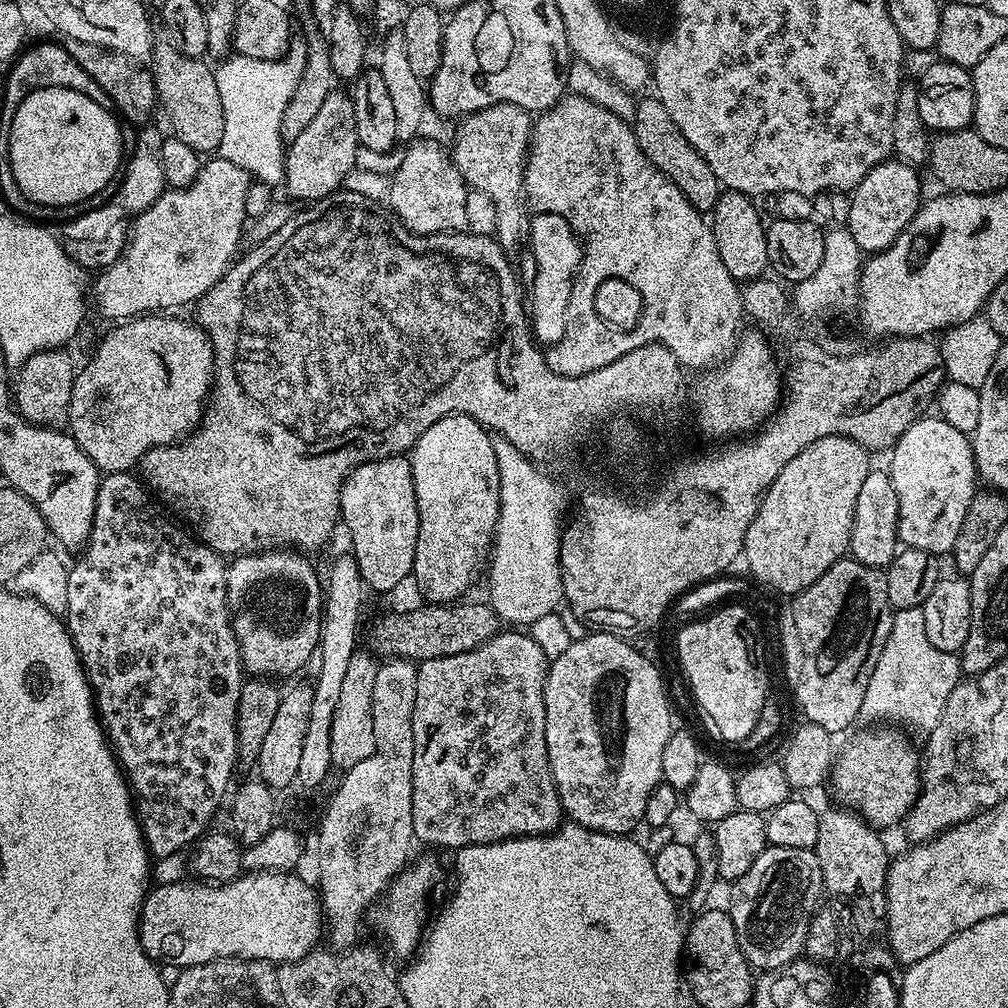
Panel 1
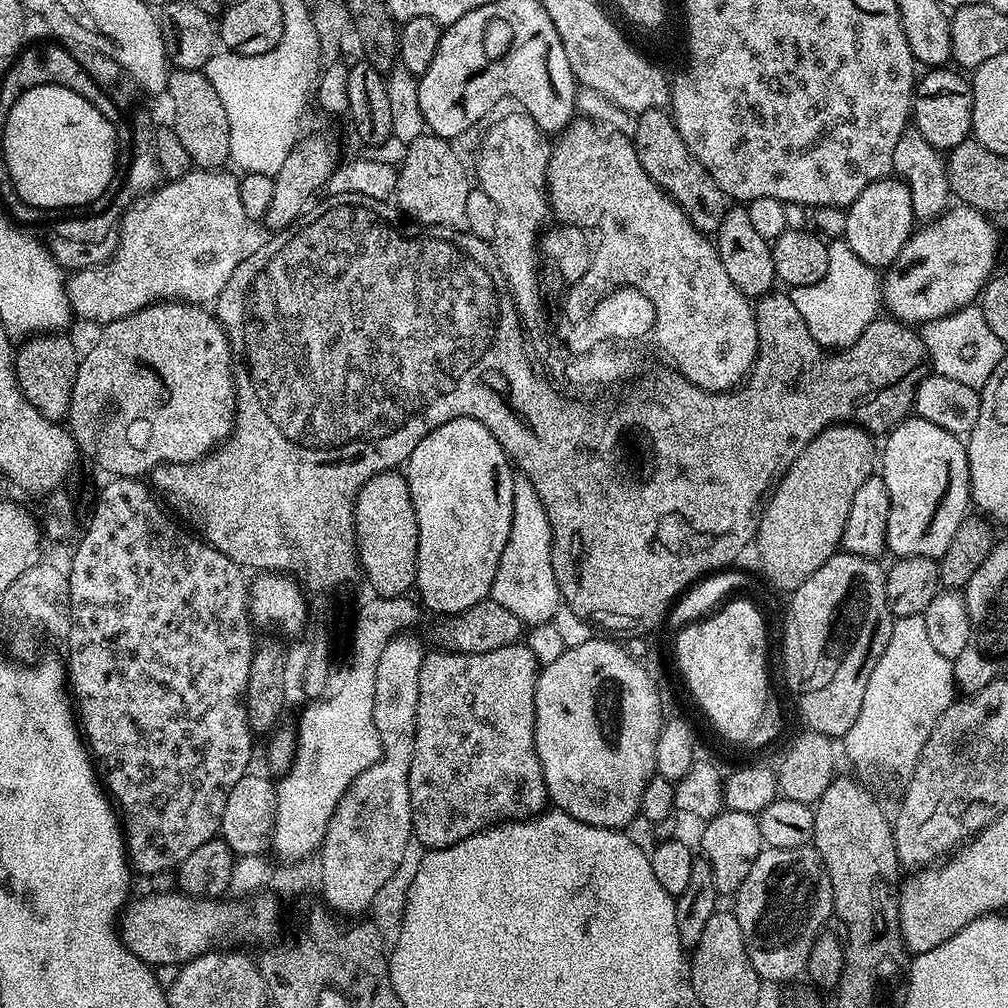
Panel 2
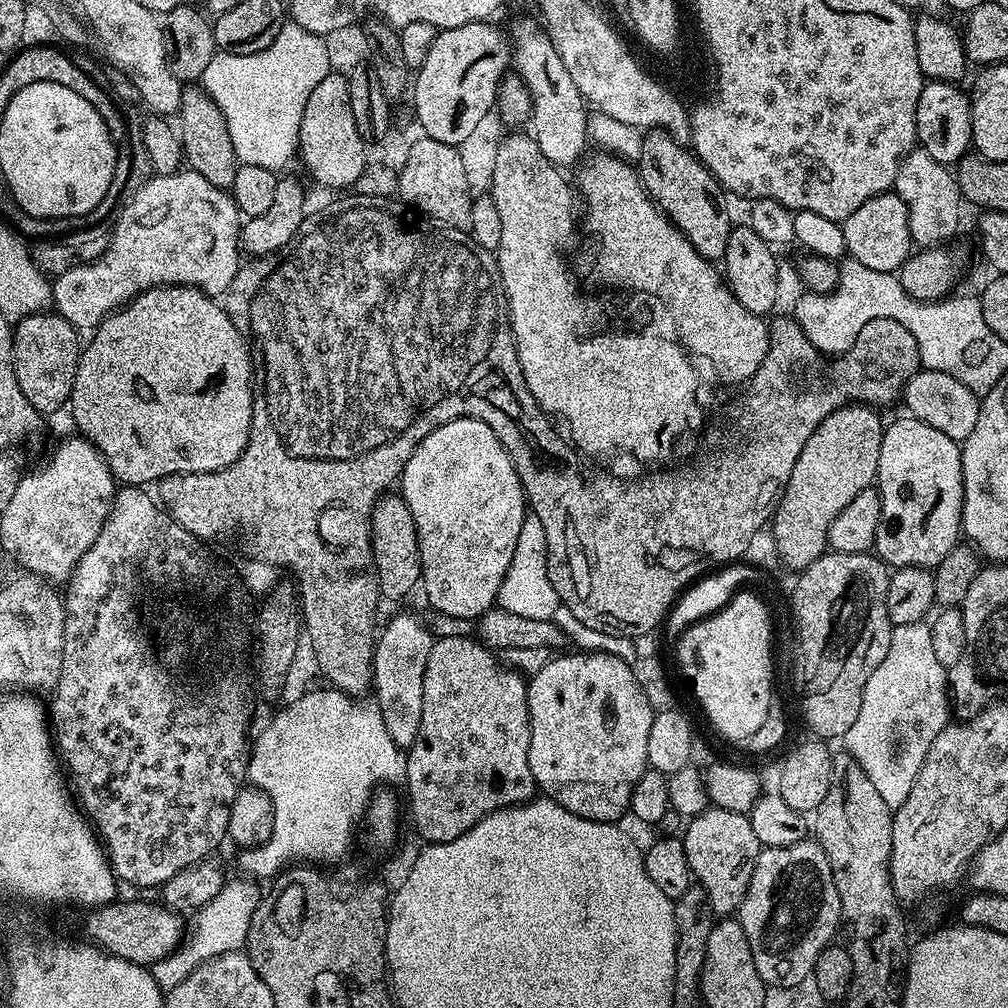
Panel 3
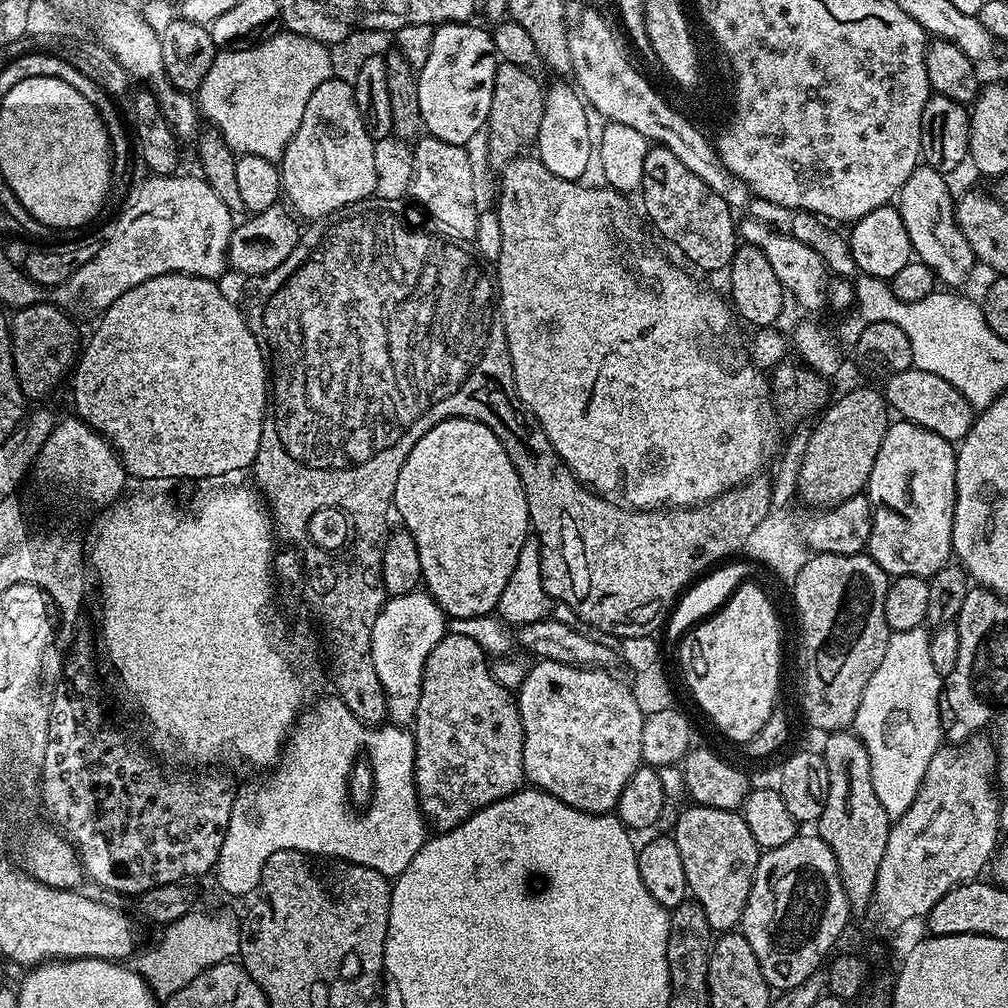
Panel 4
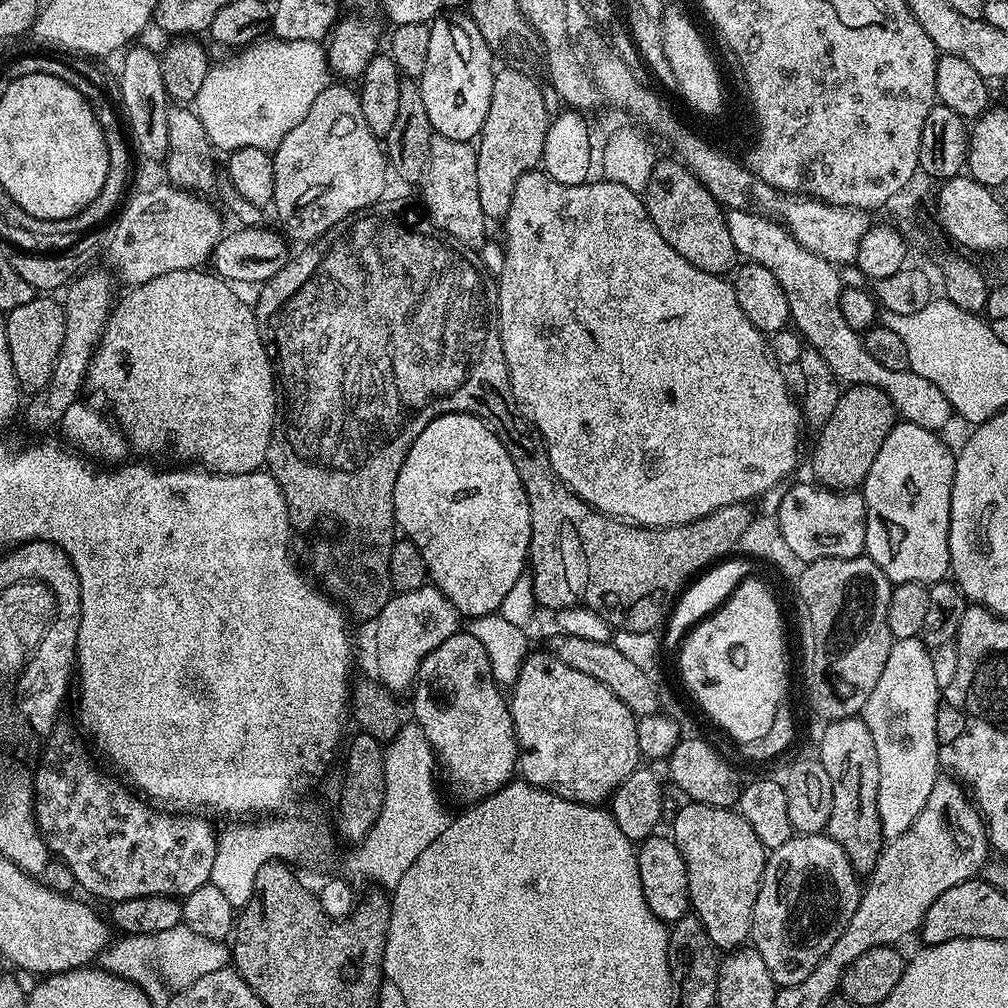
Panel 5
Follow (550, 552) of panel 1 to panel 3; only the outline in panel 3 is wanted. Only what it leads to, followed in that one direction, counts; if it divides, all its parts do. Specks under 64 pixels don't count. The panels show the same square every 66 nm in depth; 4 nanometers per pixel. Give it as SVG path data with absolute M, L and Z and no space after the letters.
M527 515L518 534L514 558L509 570L503 576L502 585L496 595L497 607L508 610L522 618L533 618L538 621L552 620L558 607L557 592L550 585L548 576L548 547L546 546L545 530L536 516Z

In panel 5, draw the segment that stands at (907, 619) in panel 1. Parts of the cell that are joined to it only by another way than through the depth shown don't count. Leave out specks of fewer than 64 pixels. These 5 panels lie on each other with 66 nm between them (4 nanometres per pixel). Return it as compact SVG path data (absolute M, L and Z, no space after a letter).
M919 638L896 640L890 650L890 658L886 658L886 666L882 666L882 674L874 691L866 702L862 719L874 734L874 750L878 750L878 818L880 834L885 841L897 840L922 814L926 806L926 798L934 790L941 775L940 755L938 754L938 738L936 737L936 711L942 703L942 689L934 682L934 666L930 649Z

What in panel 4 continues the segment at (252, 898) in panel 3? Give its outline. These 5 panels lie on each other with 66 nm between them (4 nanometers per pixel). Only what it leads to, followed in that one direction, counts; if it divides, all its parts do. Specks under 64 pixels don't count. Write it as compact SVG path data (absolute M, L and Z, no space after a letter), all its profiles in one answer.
M191 910L182 918L165 927L158 944L134 952L130 967L148 983L148 987L162 1000L182 990L183 986L209 969L227 963L239 955L240 935L237 925L226 917L204 918L198 910Z

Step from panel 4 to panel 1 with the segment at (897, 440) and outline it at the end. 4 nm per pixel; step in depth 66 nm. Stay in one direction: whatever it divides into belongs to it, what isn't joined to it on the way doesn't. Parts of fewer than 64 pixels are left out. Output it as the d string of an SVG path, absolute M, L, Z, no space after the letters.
M939 415L917 418L890 450L890 475L898 498L899 543L933 554L951 553L962 518L978 491L971 439Z

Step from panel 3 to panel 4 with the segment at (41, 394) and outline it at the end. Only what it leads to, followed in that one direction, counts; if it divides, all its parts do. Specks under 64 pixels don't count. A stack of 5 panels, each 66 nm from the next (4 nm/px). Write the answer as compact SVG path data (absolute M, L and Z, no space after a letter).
M39 302L25 308L15 309L11 313L12 365L25 401L47 401L44 399L63 380L65 383L66 377L73 371L78 359L76 328L72 325L71 318L63 312L65 309L60 308L55 308L54 305L46 304L46 302Z

